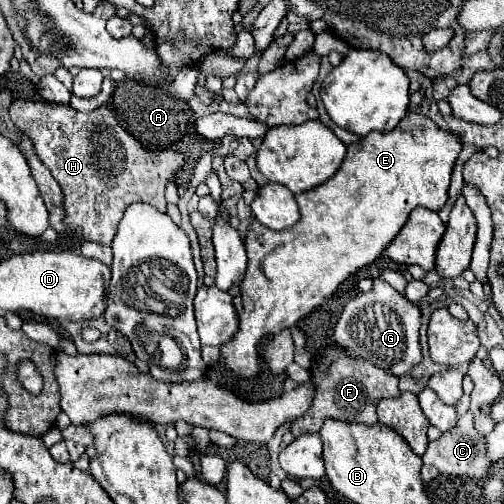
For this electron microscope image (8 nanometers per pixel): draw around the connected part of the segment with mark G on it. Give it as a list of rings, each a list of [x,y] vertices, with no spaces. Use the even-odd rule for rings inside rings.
[[[377,278],[373,280],[373,288],[369,292],[359,294],[343,308],[335,326],[335,342],[347,350],[353,350],[359,358],[369,360],[373,366],[383,368],[387,374],[405,376],[421,362],[419,326],[419,308],[387,282]]]

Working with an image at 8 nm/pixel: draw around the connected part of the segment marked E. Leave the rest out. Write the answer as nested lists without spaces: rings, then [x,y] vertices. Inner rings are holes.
[[[409,112],[395,130],[387,134],[371,132],[353,142],[347,148],[345,162],[333,178],[297,196],[301,212],[297,226],[283,232],[273,232],[257,220],[251,220],[245,242],[247,272],[241,284],[243,312],[239,314],[239,332],[221,348],[225,364],[241,378],[253,378],[259,372],[259,344],[263,336],[277,334],[293,326],[311,310],[315,310],[327,296],[331,296],[337,286],[355,270],[375,262],[395,234],[399,234],[413,208],[423,206],[439,212],[449,200],[447,192],[451,184],[451,172],[461,148],[463,144],[457,134],[437,128],[437,124],[423,114]]]

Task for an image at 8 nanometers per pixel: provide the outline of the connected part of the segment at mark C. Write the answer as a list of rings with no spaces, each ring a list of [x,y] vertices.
[[[471,410],[459,416],[457,424],[451,430],[443,432],[439,440],[429,442],[429,448],[423,454],[423,464],[435,466],[441,474],[447,474],[447,476],[471,476],[471,478],[487,476],[491,468],[491,460],[487,458],[487,442],[485,442],[485,434],[477,432]]]

